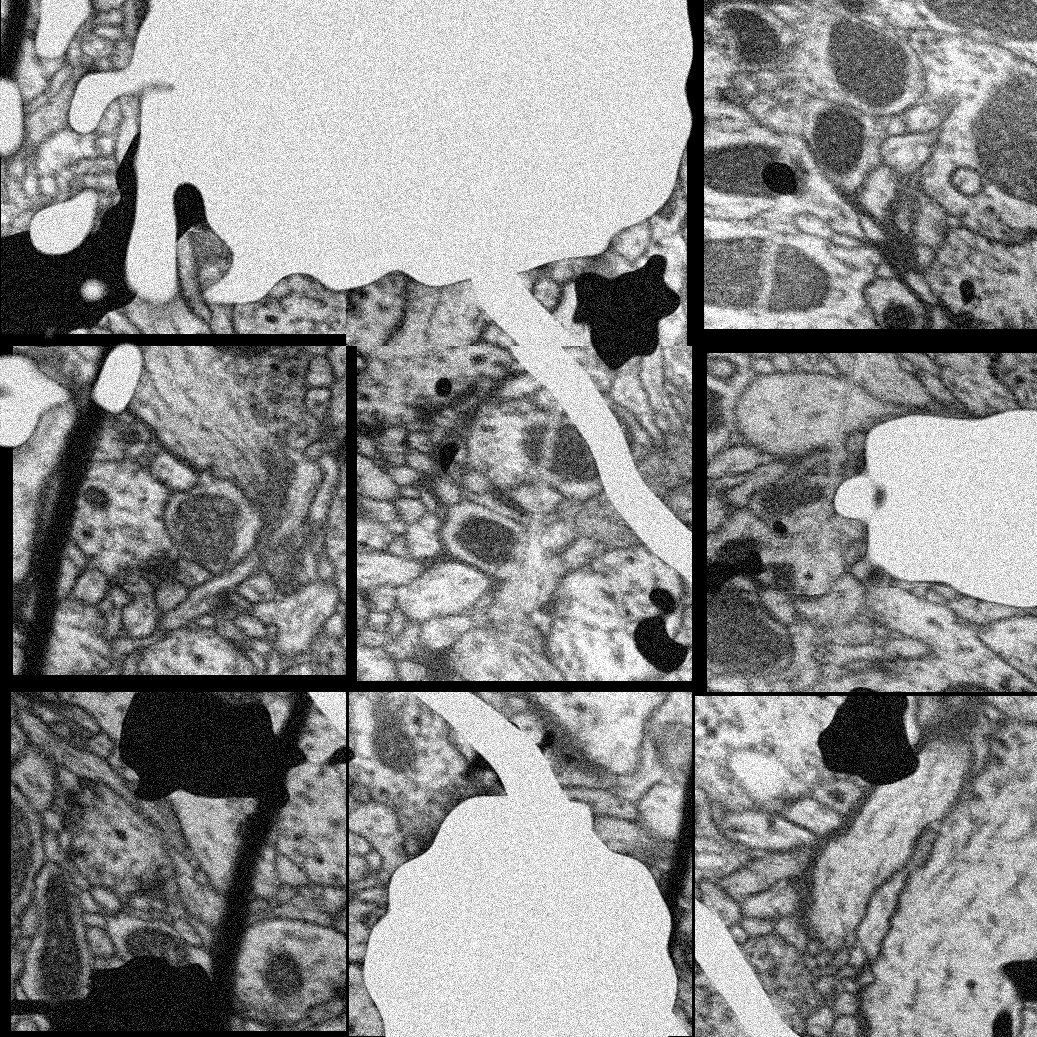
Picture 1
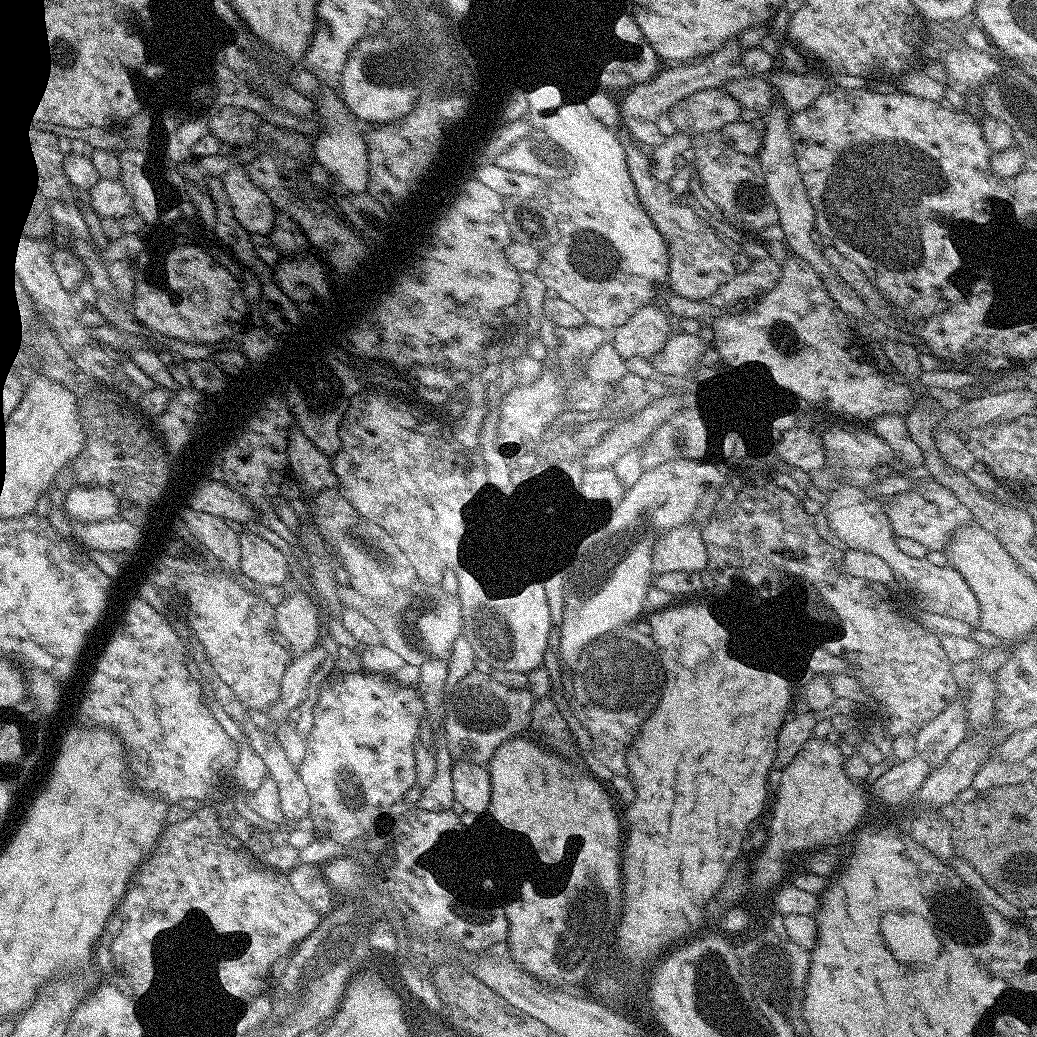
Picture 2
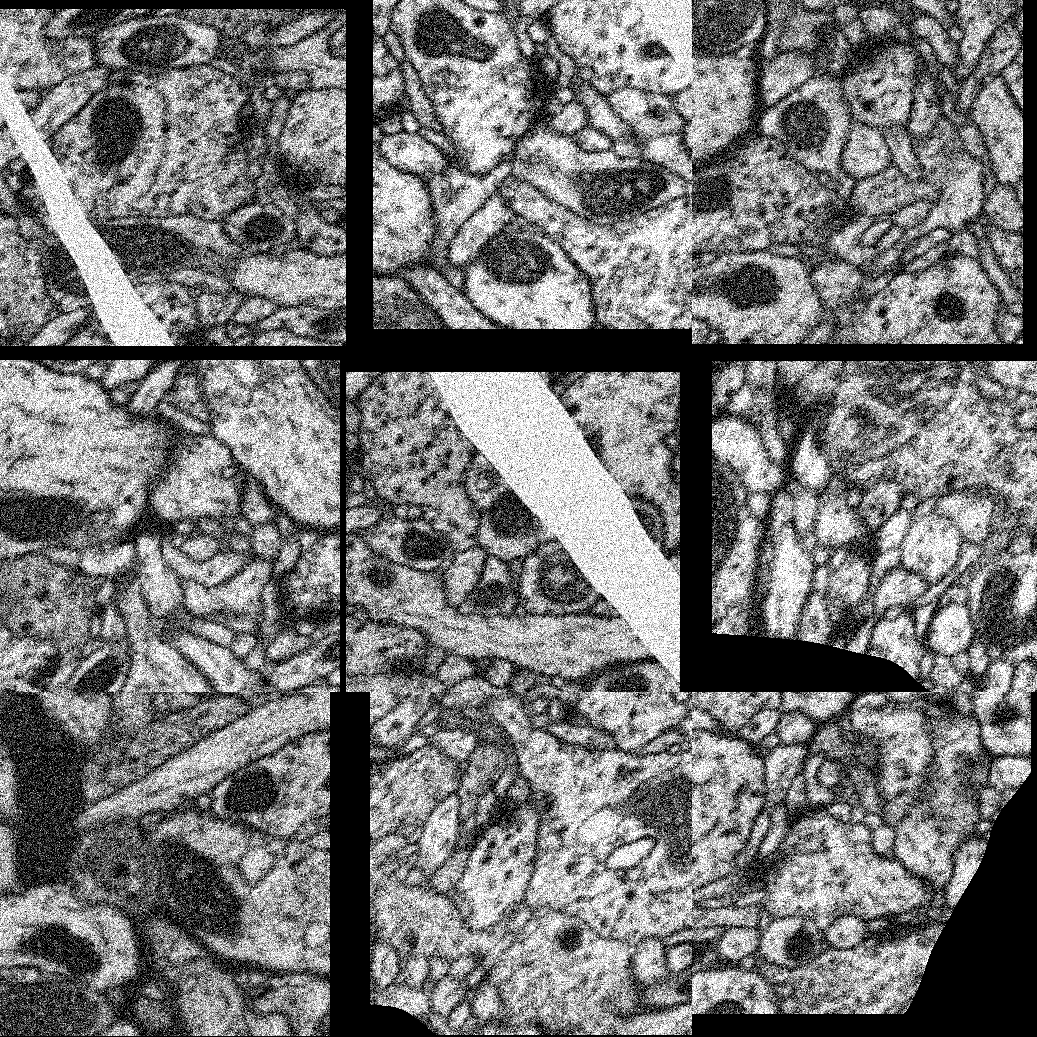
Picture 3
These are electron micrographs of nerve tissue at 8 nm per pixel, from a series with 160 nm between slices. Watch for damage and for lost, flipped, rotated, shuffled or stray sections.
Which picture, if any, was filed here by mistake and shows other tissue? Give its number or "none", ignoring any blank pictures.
none

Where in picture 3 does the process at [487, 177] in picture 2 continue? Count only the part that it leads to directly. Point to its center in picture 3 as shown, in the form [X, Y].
[462, 575]

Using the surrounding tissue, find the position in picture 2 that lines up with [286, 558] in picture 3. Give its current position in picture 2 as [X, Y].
[846, 655]

